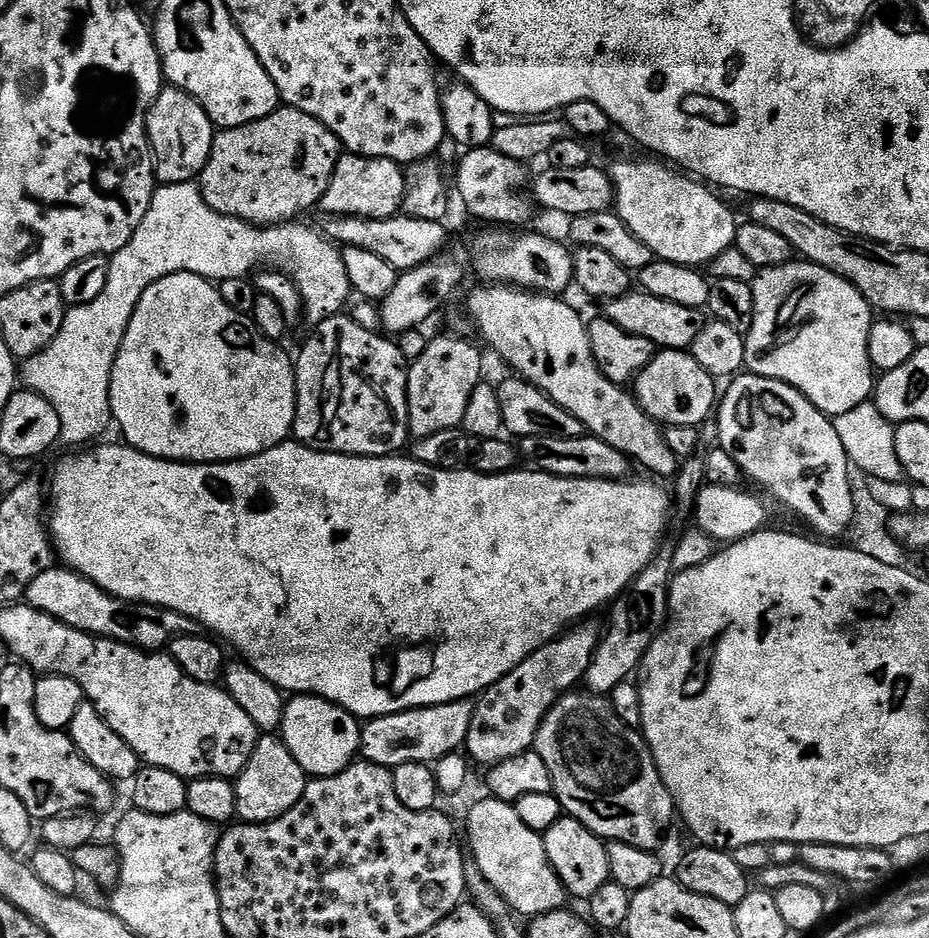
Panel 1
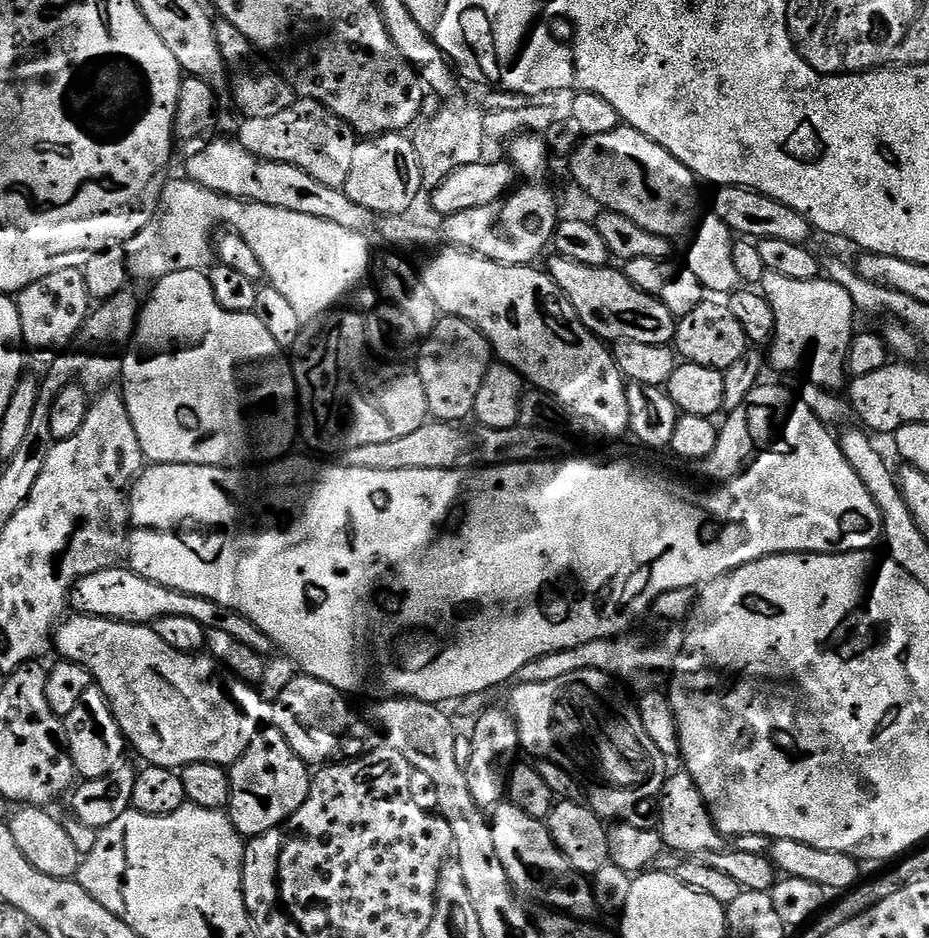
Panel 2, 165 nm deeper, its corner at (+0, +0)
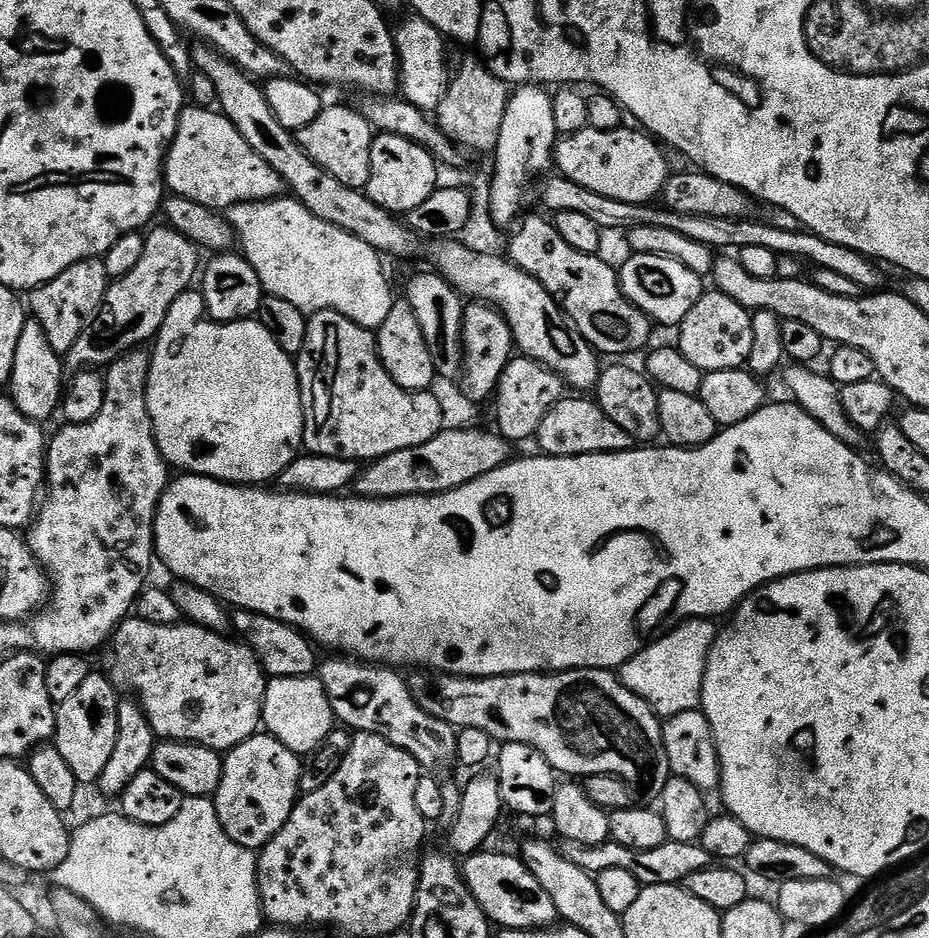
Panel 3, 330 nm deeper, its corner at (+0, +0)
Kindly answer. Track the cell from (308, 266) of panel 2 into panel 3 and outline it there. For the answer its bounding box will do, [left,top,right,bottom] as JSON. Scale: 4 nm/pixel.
[230,198,392,330]

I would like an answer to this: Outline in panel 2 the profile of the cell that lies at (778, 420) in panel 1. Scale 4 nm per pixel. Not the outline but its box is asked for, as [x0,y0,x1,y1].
[126,383,884,706]

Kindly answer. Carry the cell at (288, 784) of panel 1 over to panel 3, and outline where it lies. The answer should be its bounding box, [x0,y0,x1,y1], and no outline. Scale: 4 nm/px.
[214,734,302,850]

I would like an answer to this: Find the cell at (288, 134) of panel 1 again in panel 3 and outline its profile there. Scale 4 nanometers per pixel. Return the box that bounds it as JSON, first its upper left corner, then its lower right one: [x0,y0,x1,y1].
[295,104,374,190]

